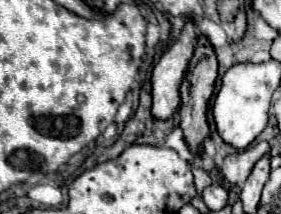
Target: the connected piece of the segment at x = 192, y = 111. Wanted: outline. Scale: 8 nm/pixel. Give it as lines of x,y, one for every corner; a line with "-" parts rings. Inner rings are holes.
204,35
198,37
198,45
194,49
194,57
188,65
188,71
184,75
184,81
182,81
182,105
180,105
180,127
184,129
184,139
188,143
188,147
196,149
204,137
208,135
208,117
206,117
206,111
208,111
208,101
214,93
214,81
218,77
218,61
216,61
216,55
214,55
214,49
212,45
208,43
208,39

